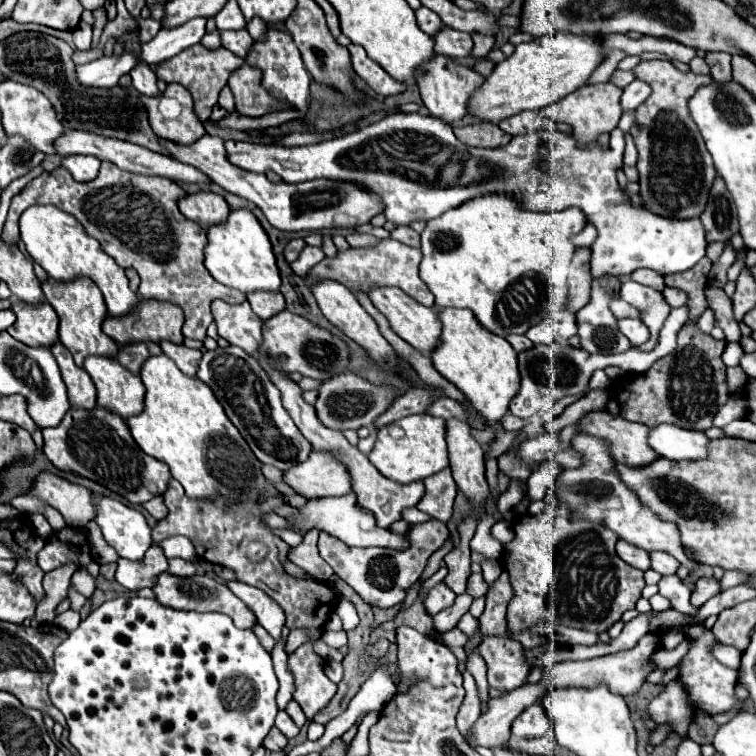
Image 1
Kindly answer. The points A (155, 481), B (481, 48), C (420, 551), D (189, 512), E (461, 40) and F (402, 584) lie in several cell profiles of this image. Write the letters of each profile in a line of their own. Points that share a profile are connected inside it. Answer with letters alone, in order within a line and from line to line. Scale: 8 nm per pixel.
A
B
C F
D
E

